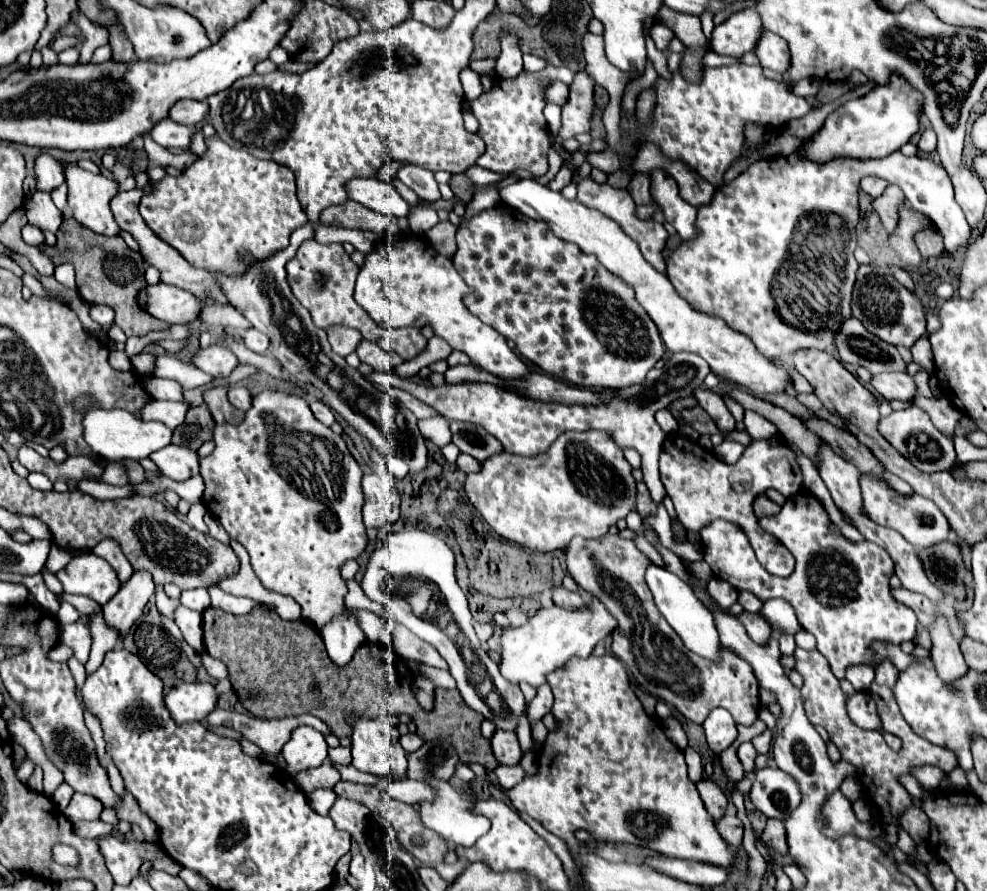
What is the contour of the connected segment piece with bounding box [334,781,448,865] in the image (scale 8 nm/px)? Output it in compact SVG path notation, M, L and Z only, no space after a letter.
M340 781L336 783L334 787L336 795L338 797L346 797L346 799L354 799L362 805L366 805L370 811L376 811L378 815L382 815L392 827L394 831L398 833L398 843L404 851L408 851L416 861L420 861L422 865L434 865L438 861L442 861L442 855L448 851L448 845L444 843L444 839L440 839L436 833L424 829L420 825L420 819L418 819L418 811L412 807L412 805L406 805L406 803L400 803L400 801L394 801L388 797L388 793L384 793L384 789L378 789L376 785L358 785L358 783L348 783L348 781Z

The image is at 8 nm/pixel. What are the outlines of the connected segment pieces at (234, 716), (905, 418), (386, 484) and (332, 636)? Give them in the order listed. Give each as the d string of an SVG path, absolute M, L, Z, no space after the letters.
M214 709L206 719L208 719L210 725L224 725L224 727L232 727L232 729L240 731L248 741L262 747L262 751L264 751L262 759L264 761L272 761L274 755L278 755L282 751L282 745L290 739L290 733L298 725L312 725L314 729L322 731L324 735L330 733L328 727L320 719L316 719L312 715L262 721L258 717L242 715L242 713L236 713L236 711Z
M916 405L904 411L894 411L888 417L882 417L878 421L878 431L882 437L896 449L900 451L916 469L924 473L936 473L936 471L946 471L956 463L956 451L952 439L942 435L930 421L930 417Z
M364 475L362 479L364 489L364 525L366 527L386 527L398 519L400 511L400 493L396 489L394 477L386 475Z
M344 609L340 615L334 615L320 629L320 633L326 651L336 665L346 665L352 659L354 651L366 641L366 635L350 609Z

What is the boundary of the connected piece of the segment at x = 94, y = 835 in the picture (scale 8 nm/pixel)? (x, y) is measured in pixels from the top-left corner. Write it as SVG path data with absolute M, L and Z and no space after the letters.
M96 819L96 821L80 821L78 827L76 827L76 833L80 837L86 837L86 839L100 839L106 833L112 833L112 829L114 829L112 825L102 823L100 819Z

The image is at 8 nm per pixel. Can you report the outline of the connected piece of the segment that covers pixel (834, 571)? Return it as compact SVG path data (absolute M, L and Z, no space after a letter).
M810 493L792 495L790 499L787 499L786 505L782 507L782 511L778 515L764 517L758 523L764 531L774 535L794 555L796 569L790 577L774 577L768 573L754 555L754 549L752 549L748 537L744 535L744 531L740 531L740 527L736 527L734 523L722 521L722 519L708 523L700 531L704 561L712 567L712 573L716 579L730 583L736 591L750 591L760 601L768 601L772 597L784 597L786 601L790 601L792 607L796 609L800 625L816 637L816 649L828 659L830 669L836 679L846 679L848 667L860 665L870 657L868 649L870 649L872 641L888 641L888 643L896 643L896 645L900 645L902 641L912 641L912 637L916 633L916 615L910 607L896 603L890 595L888 579L894 573L894 567L892 567L892 559L888 559L884 549L880 549L868 541L852 543L846 537L836 537L828 527L830 519L828 519L822 503L816 497L812 497Z

